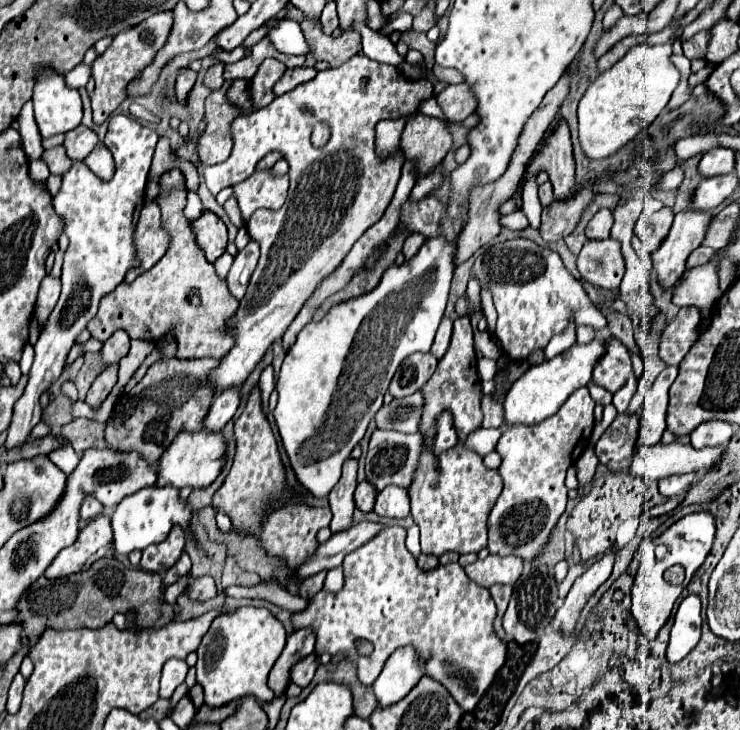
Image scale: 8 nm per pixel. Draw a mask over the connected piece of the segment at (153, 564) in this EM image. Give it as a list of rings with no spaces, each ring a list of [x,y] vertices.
[[[172,527],[168,539],[158,545],[150,545],[142,551],[140,567],[146,571],[160,571],[164,573],[170,569],[182,555],[186,543],[186,535],[182,527]]]

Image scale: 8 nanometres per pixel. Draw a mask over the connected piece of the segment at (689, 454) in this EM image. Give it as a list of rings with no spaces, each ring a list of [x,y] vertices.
[[[674,441],[670,445],[652,445],[652,447],[638,447],[634,461],[630,465],[630,475],[640,479],[660,481],[668,475],[692,473],[692,471],[708,471],[720,457],[724,447],[710,447],[710,449],[694,449],[692,445]]]

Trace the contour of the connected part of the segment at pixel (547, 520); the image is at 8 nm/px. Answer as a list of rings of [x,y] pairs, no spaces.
[[[588,387],[568,397],[560,411],[534,427],[506,427],[496,451],[502,457],[502,495],[488,517],[488,551],[494,555],[518,555],[532,559],[550,537],[558,517],[564,513],[568,489],[564,485],[568,467],[590,443],[594,429],[594,399]]]

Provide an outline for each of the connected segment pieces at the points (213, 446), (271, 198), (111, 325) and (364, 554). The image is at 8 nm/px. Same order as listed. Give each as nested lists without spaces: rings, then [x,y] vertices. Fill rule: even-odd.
[[[208,431],[180,433],[158,461],[156,487],[170,485],[176,489],[184,489],[184,487],[204,489],[218,477],[224,465],[224,453],[226,453],[226,445],[220,433],[208,433]]]
[[[256,171],[242,183],[234,187],[234,195],[238,199],[242,221],[248,221],[256,209],[278,209],[284,205],[288,193],[288,175],[272,177],[270,171]]]
[[[172,191],[172,193],[160,195],[162,227],[170,235],[170,245],[168,245],[164,257],[152,269],[138,275],[130,285],[124,281],[112,293],[104,295],[104,299],[100,301],[100,309],[98,309],[96,317],[88,323],[90,335],[96,337],[98,341],[104,343],[116,329],[128,331],[130,339],[142,339],[142,341],[152,341],[152,343],[160,341],[164,335],[174,333],[176,341],[180,343],[178,353],[176,353],[176,357],[180,357],[180,359],[192,359],[192,357],[216,357],[216,359],[220,359],[232,347],[232,339],[226,335],[226,321],[238,309],[238,301],[230,295],[226,281],[222,281],[216,275],[214,265],[206,261],[202,249],[196,245],[194,235],[190,231],[190,223],[182,213],[184,205],[186,205],[186,191]]]
[[[394,525],[382,529],[372,541],[368,541],[364,547],[352,551],[344,559],[344,587],[340,593],[332,595],[326,591],[316,593],[308,599],[308,605],[304,611],[292,613],[292,625],[294,629],[310,627],[316,633],[316,653],[330,653],[332,657],[338,653],[346,655],[346,661],[356,663],[358,667],[358,679],[362,685],[372,685],[378,673],[382,671],[384,661],[390,657],[392,651],[398,647],[410,645],[422,667],[426,669],[426,675],[442,683],[450,695],[456,699],[456,703],[462,707],[462,711],[472,711],[484,691],[494,681],[498,669],[506,661],[508,641],[500,639],[494,631],[494,619],[496,619],[496,603],[488,589],[478,587],[472,579],[468,579],[466,571],[458,563],[438,565],[436,569],[424,571],[418,567],[416,557],[406,549],[406,529]],[[356,639],[368,639],[374,643],[374,651],[368,657],[362,657],[356,653],[354,641]]]

